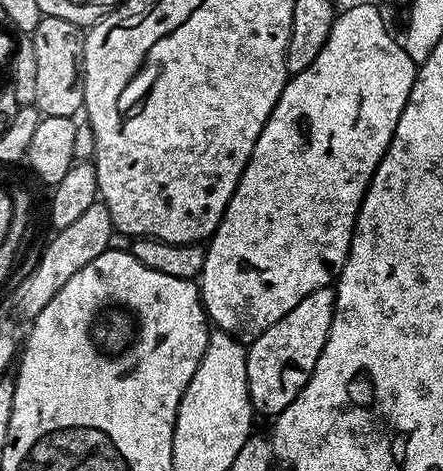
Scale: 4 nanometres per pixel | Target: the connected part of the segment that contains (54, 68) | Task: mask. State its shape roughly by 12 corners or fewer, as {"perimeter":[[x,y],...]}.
{"perimeter":[[43,16],[30,32],[40,116],[83,111],[85,31]]}

